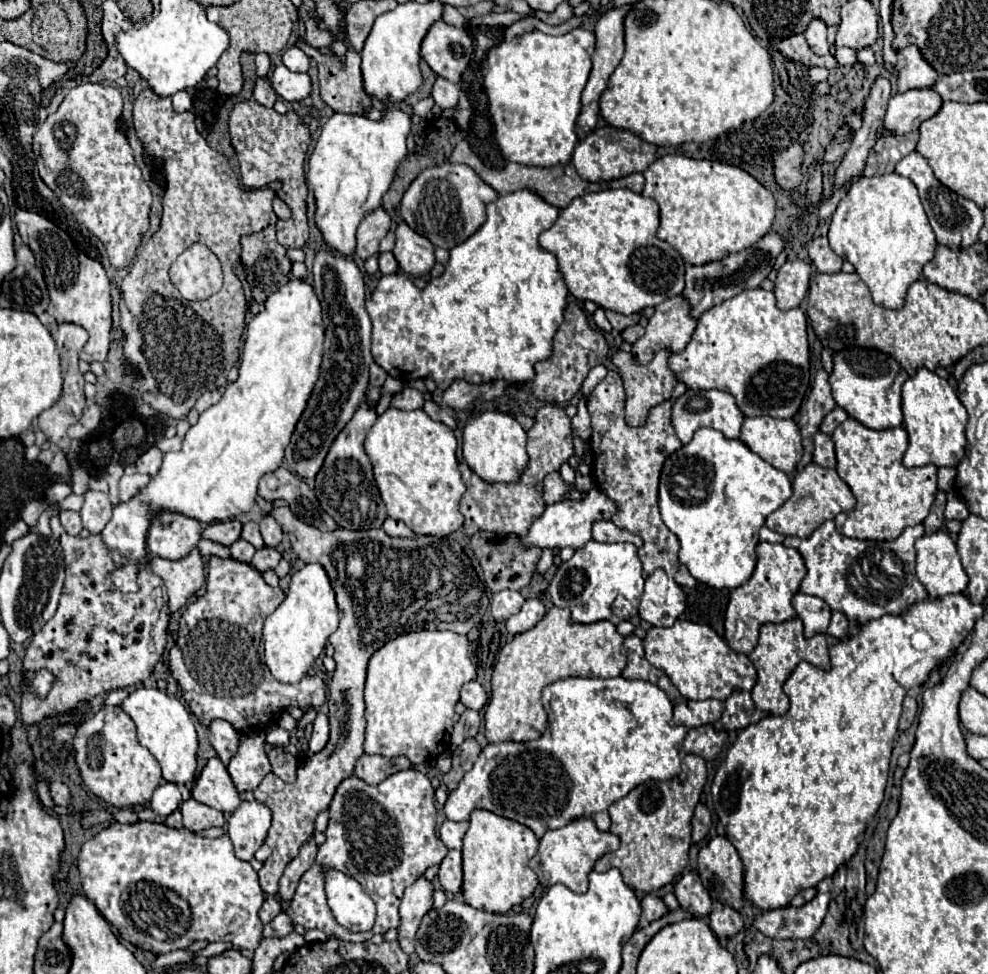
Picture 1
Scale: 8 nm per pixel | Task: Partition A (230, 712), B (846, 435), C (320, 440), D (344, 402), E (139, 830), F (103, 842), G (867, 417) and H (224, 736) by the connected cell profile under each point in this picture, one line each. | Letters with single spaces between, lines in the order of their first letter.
A
B
C D
E F
G
H

